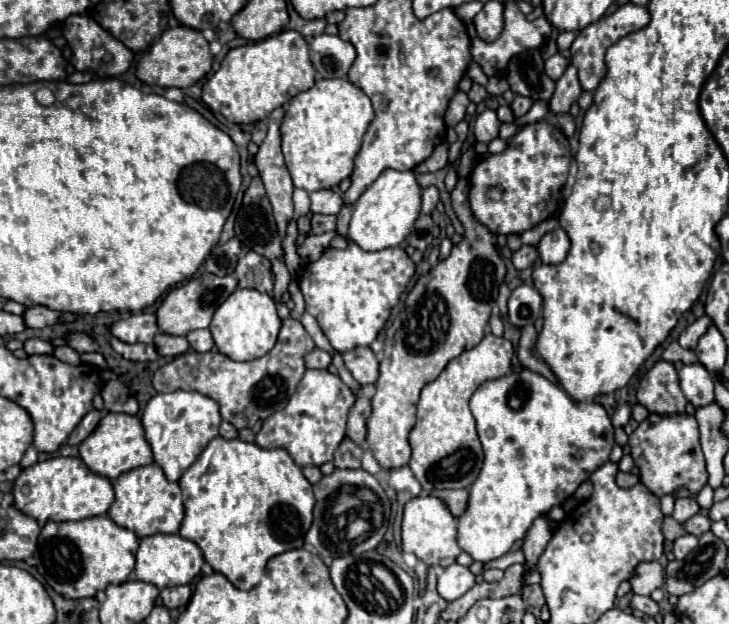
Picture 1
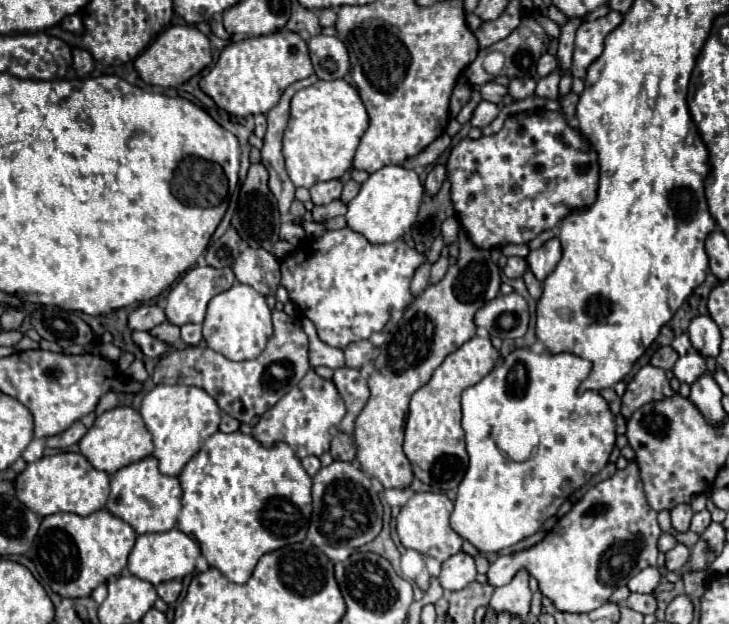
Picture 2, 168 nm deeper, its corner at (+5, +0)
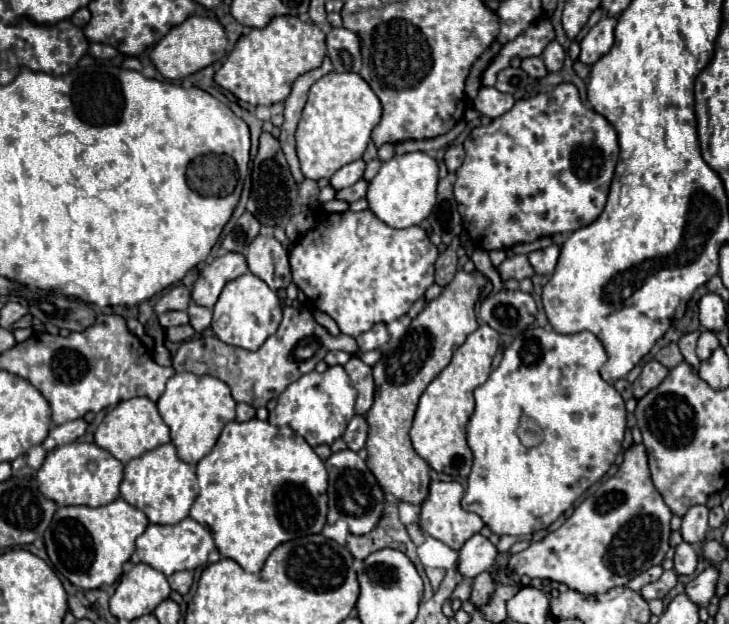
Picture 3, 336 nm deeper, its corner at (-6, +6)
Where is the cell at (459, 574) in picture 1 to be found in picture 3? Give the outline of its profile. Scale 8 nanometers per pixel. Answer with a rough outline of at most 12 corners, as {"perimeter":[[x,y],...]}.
{"perimeter":[[476,533],[460,549],[464,577],[488,571],[498,549]]}

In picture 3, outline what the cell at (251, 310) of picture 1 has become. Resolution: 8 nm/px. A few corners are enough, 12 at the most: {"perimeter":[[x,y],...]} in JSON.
{"perimeter":[[250,271],[228,281],[212,331],[256,351],[282,321],[278,295]]}

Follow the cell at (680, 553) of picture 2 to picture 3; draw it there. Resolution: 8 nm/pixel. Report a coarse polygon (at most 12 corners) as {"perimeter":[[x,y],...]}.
{"perimeter":[[680,543],[674,555],[676,575],[692,575],[698,565],[696,549]]}

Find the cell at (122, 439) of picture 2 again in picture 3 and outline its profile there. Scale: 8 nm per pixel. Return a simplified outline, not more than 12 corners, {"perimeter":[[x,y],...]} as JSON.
{"perimeter":[[134,397],[106,413],[94,441],[118,461],[170,443],[154,401]]}

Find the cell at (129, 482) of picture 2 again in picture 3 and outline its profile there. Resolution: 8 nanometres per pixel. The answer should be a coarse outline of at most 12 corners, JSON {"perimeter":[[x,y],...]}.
{"perimeter":[[172,443],[124,467],[120,495],[174,525],[196,499],[196,467]]}

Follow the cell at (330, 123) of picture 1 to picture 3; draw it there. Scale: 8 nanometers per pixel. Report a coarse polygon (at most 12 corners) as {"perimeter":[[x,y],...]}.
{"perimeter":[[328,73],[296,131],[304,177],[362,157],[382,105],[358,73]]}

